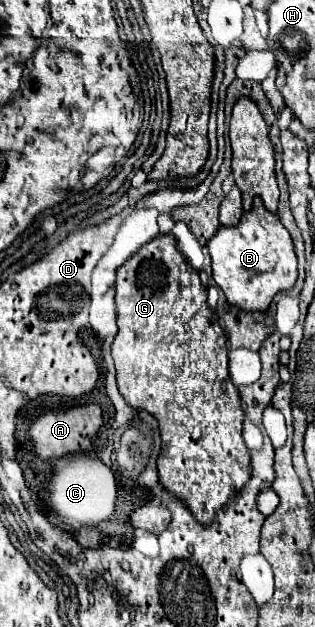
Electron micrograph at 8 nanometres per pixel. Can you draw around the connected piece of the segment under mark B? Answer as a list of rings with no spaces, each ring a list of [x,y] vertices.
[[[254,198],[252,210],[244,212],[238,226],[220,226],[220,230],[208,242],[208,250],[212,256],[216,284],[226,294],[226,300],[244,312],[268,310],[272,298],[278,292],[290,290],[298,278],[296,254],[290,234],[280,224],[278,216],[264,208],[262,198]]]

